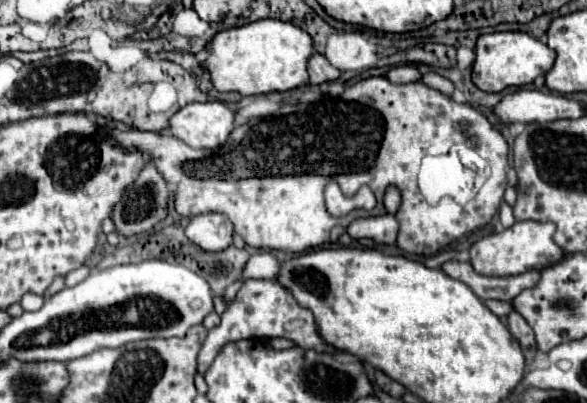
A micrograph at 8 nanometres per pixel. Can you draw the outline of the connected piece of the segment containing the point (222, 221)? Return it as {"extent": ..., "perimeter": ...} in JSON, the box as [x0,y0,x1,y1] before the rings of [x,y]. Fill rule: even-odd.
{"extent":[186,213,232,251],"perimeter":[[[204,213],[192,217],[186,237],[204,251],[222,251],[232,245],[232,223],[222,213]]]}

